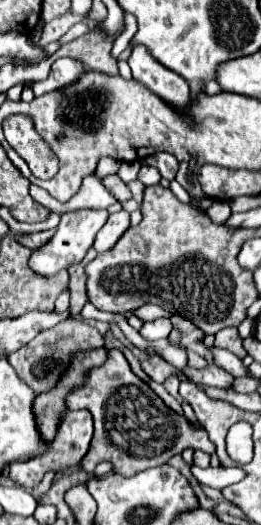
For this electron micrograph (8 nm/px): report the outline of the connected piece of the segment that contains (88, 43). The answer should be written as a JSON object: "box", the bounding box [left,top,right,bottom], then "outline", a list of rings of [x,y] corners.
{"box":[50,30,118,74],"outline":[[[90,30],[86,36],[60,46],[60,50],[50,58],[50,62],[54,62],[60,56],[72,56],[72,58],[78,58],[80,62],[86,62],[96,72],[118,74],[116,58],[110,56],[112,42],[114,42],[112,38],[106,38],[100,32]]]}

